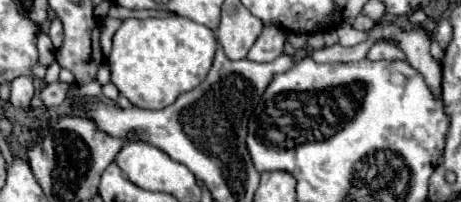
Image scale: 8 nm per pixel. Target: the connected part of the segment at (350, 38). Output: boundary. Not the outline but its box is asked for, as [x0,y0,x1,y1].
[337,24,367,46]

